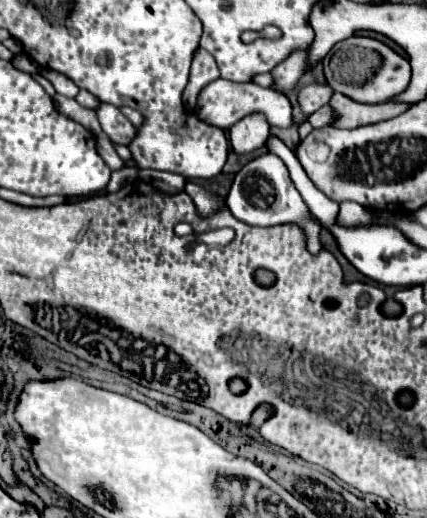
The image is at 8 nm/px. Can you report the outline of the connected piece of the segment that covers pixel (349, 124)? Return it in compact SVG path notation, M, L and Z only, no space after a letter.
M339 92L333 94L329 106L333 106L335 112L341 116L339 122L335 122L335 128L355 128L361 124L373 124L379 120L393 118L403 110L407 110L407 106L395 104L361 104Z

